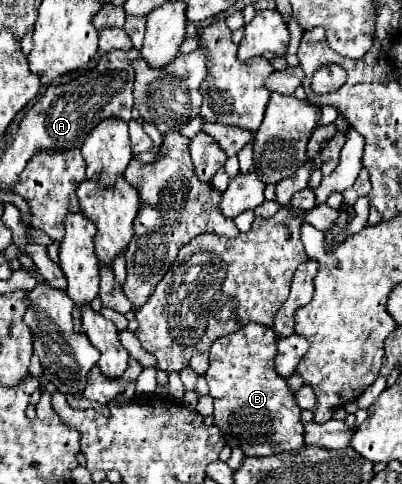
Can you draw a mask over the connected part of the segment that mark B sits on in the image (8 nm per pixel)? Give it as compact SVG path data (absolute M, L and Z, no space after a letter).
M249 323L247 327L217 339L209 351L205 379L215 401L213 425L225 437L225 445L239 447L245 457L265 457L303 447L301 409L287 379L275 371L277 335L271 327Z

